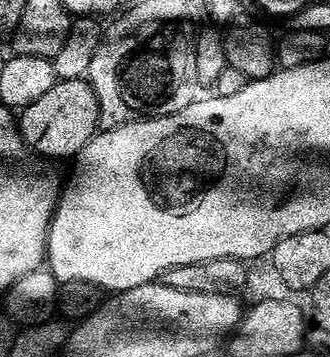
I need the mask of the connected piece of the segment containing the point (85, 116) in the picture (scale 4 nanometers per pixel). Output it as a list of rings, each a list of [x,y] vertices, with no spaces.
[[[58,82],[47,90],[47,94],[39,94],[30,104],[24,105],[19,112],[19,127],[21,133],[34,146],[39,146],[43,150],[49,150],[53,154],[76,154],[81,151],[85,145],[99,130],[99,117],[101,107],[97,104],[96,99],[88,98],[77,88],[68,88],[64,82]]]

